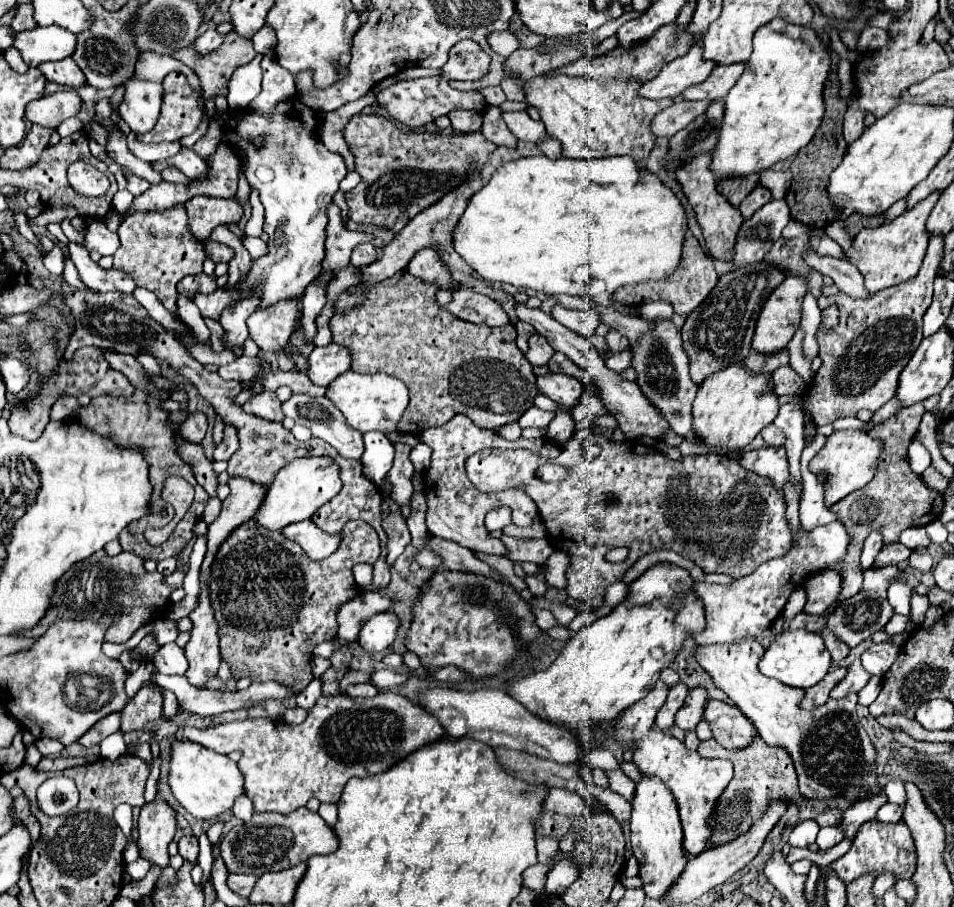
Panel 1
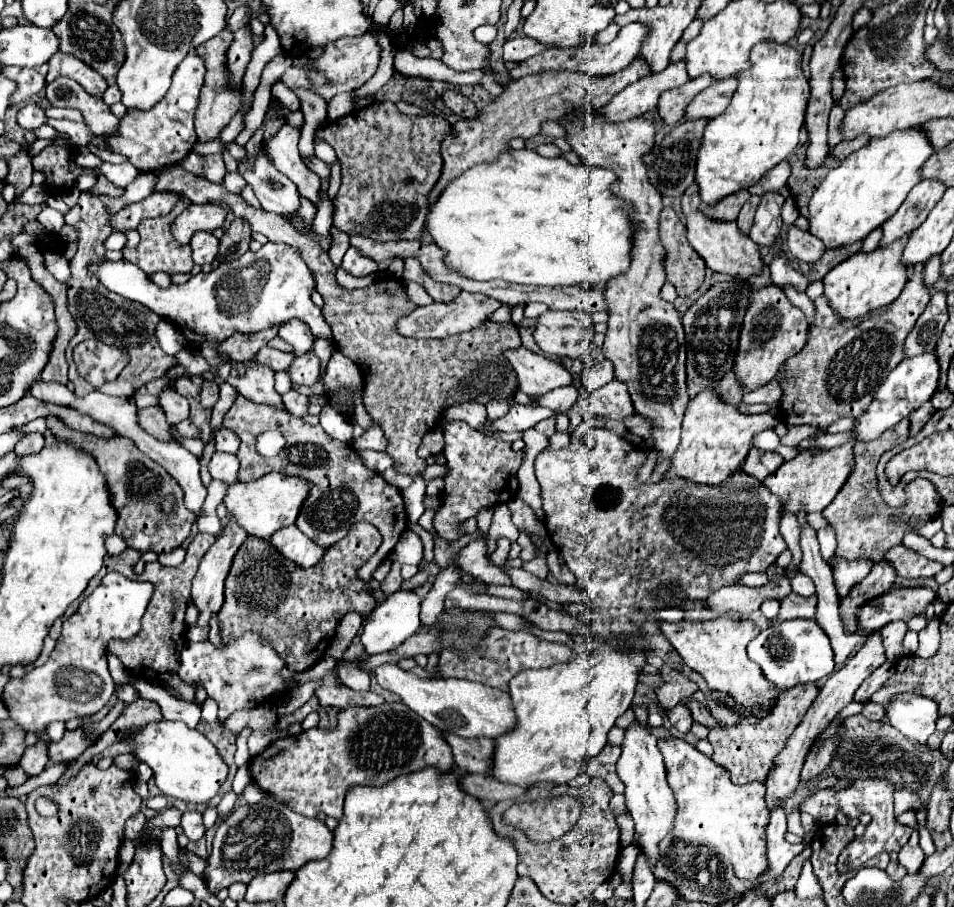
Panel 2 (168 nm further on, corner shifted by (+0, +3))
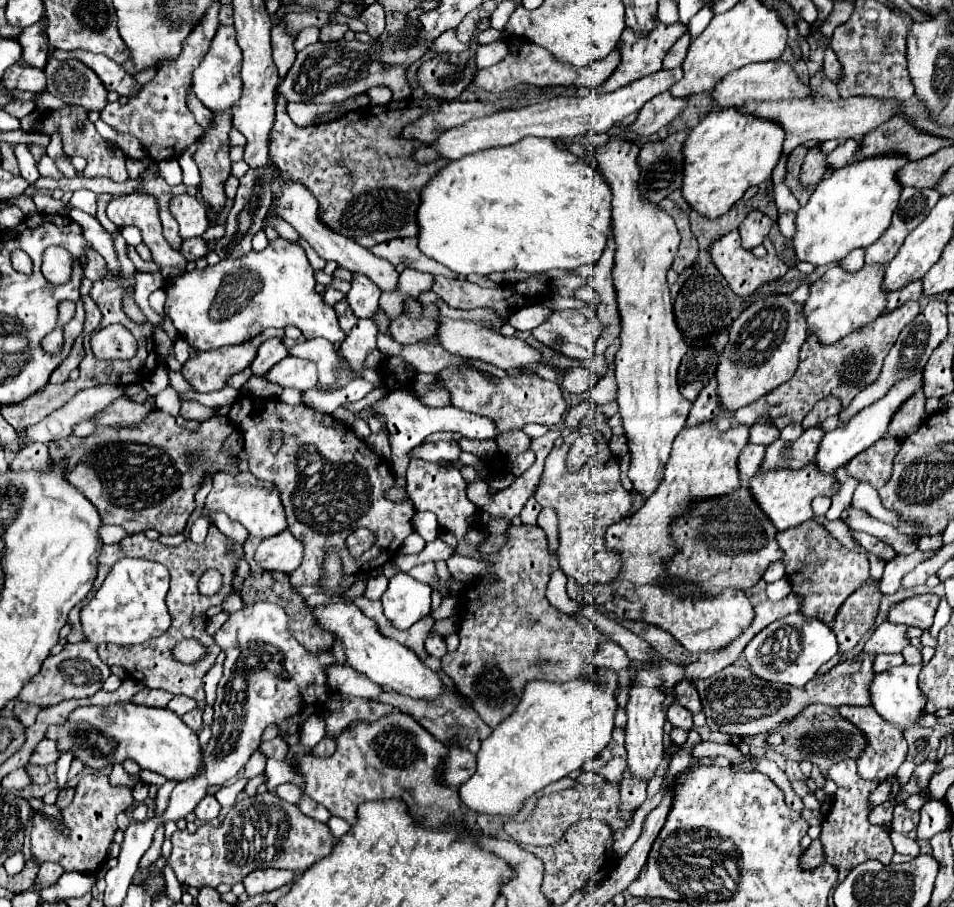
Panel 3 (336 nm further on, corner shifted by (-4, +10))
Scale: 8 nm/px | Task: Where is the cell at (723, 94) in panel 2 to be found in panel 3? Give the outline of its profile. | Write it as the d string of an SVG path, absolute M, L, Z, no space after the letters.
M766 61L766 63L750 63L722 77L710 91L710 101L714 107L732 107L748 101L780 101L780 99L794 99L794 97L808 97L808 95L810 91L802 87L792 67L788 67L782 61Z

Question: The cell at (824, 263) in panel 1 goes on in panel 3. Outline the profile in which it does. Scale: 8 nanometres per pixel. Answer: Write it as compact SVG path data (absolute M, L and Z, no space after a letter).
M784 213L778 217L778 227L780 227L780 233L786 237L786 239L794 239L796 235L796 213Z

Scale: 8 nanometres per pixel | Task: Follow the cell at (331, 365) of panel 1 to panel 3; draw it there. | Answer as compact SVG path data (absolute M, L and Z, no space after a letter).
M286 357L266 373L266 379L274 381L282 387L294 387L294 389L306 391L306 389L316 387L318 371L316 371L316 365L308 359Z

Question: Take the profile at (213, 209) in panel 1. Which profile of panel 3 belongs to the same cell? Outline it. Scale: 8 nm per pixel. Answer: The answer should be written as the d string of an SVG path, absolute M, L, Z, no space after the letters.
M186 193L184 195L176 195L172 199L172 203L170 203L170 211L172 211L174 219L180 225L182 239L198 237L210 227L208 207L206 207L206 203L202 203L196 197L190 197Z

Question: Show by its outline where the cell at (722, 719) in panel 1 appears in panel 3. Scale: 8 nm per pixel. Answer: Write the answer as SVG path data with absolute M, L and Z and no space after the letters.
M680 681L674 689L676 689L676 701L680 705L684 705L692 713L700 713L702 711L702 703L700 703L700 697L698 697L698 691L696 691L694 683Z

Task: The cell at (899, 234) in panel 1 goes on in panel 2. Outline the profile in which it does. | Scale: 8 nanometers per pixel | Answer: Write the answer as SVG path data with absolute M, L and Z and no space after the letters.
M908 236L886 248L876 248L870 254L858 252L858 254L850 256L846 262L832 268L824 276L824 280L822 280L824 296L828 298L828 304L838 318L856 320L876 308L888 306L890 302L894 302L900 296L900 292L904 290L904 286L908 282L908 268L900 262L906 240L908 240Z

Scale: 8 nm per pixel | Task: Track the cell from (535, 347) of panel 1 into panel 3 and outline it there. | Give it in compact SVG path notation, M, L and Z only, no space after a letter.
M580 307L580 309L562 309L552 311L552 315L532 329L532 335L582 363L588 363L594 355L594 343L602 333L602 323L596 317L594 307Z

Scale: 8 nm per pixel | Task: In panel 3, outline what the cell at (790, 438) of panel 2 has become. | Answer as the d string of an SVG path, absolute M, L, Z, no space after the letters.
M826 397L826 399L818 401L818 403L814 405L814 409L804 417L802 427L808 429L808 427L812 427L812 425L818 425L818 423L822 423L826 417L838 415L840 409L842 409L842 407L840 407L840 401L838 401L836 397Z

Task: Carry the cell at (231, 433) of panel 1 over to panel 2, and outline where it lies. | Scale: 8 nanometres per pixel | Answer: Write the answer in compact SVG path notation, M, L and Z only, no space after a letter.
M218 428L214 432L214 440L216 440L216 450L218 452L228 452L228 454L236 454L238 452L240 438L228 428Z

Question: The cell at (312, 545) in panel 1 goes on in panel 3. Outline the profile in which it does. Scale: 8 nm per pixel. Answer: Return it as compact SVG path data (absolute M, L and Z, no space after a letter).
M284 529L282 533L264 539L256 553L256 561L262 569L284 573L292 573L294 569L298 569L302 557L304 557L304 543L296 539L290 529Z

